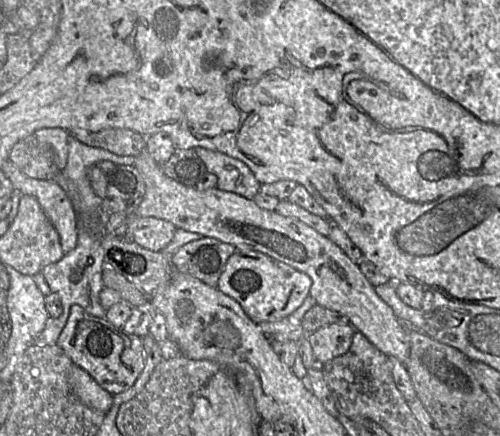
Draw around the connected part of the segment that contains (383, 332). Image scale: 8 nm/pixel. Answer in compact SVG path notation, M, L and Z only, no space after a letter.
M146 149L135 157L134 166L145 181L146 193L133 217L167 220L177 228L229 243L237 250L261 252L307 274L312 280L309 296L318 305L339 312L387 356L401 363L407 361L410 354L408 329L377 295L358 265L329 237L296 218L260 208L253 200L234 192L185 186L166 176Z

